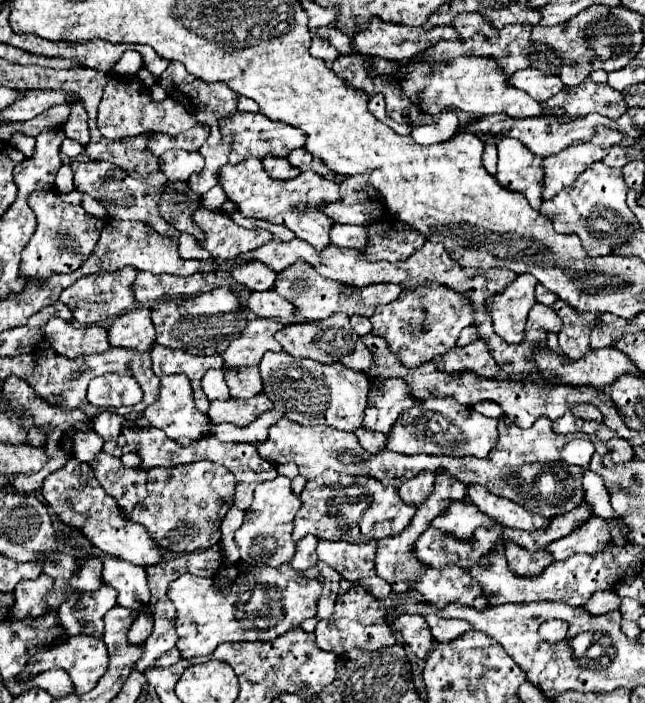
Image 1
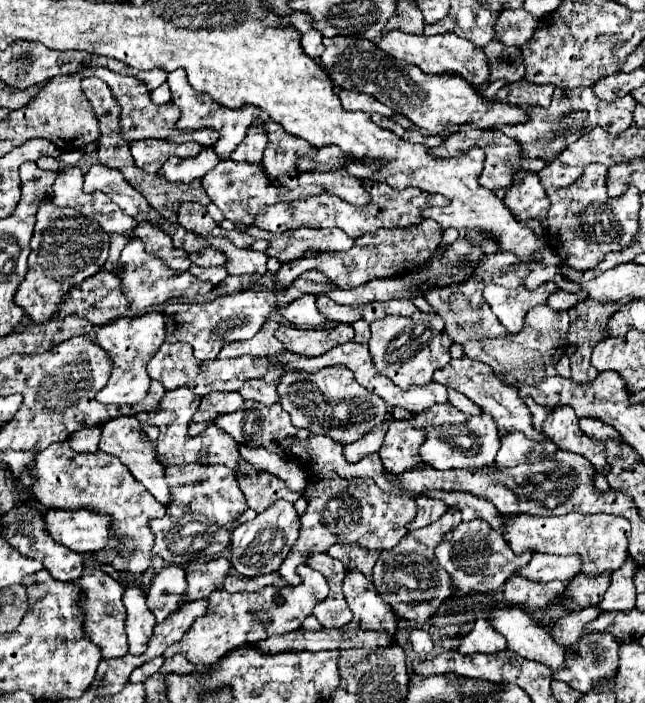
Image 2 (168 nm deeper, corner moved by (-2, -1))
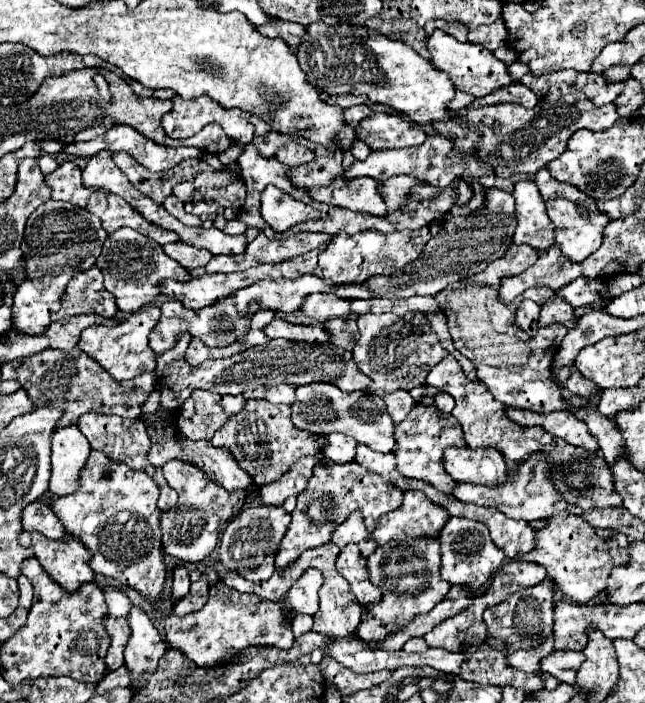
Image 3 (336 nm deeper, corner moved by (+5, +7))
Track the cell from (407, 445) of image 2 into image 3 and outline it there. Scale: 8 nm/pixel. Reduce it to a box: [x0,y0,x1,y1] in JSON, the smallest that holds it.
[393,404,465,494]

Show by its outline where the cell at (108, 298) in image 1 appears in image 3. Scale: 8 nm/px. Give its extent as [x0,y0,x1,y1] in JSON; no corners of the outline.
[53,266,117,320]

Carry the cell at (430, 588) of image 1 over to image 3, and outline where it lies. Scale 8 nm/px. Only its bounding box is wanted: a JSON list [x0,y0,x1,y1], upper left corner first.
[541,650,585,686]

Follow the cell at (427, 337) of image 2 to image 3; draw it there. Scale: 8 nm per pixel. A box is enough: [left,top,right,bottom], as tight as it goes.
[353,312,449,394]

